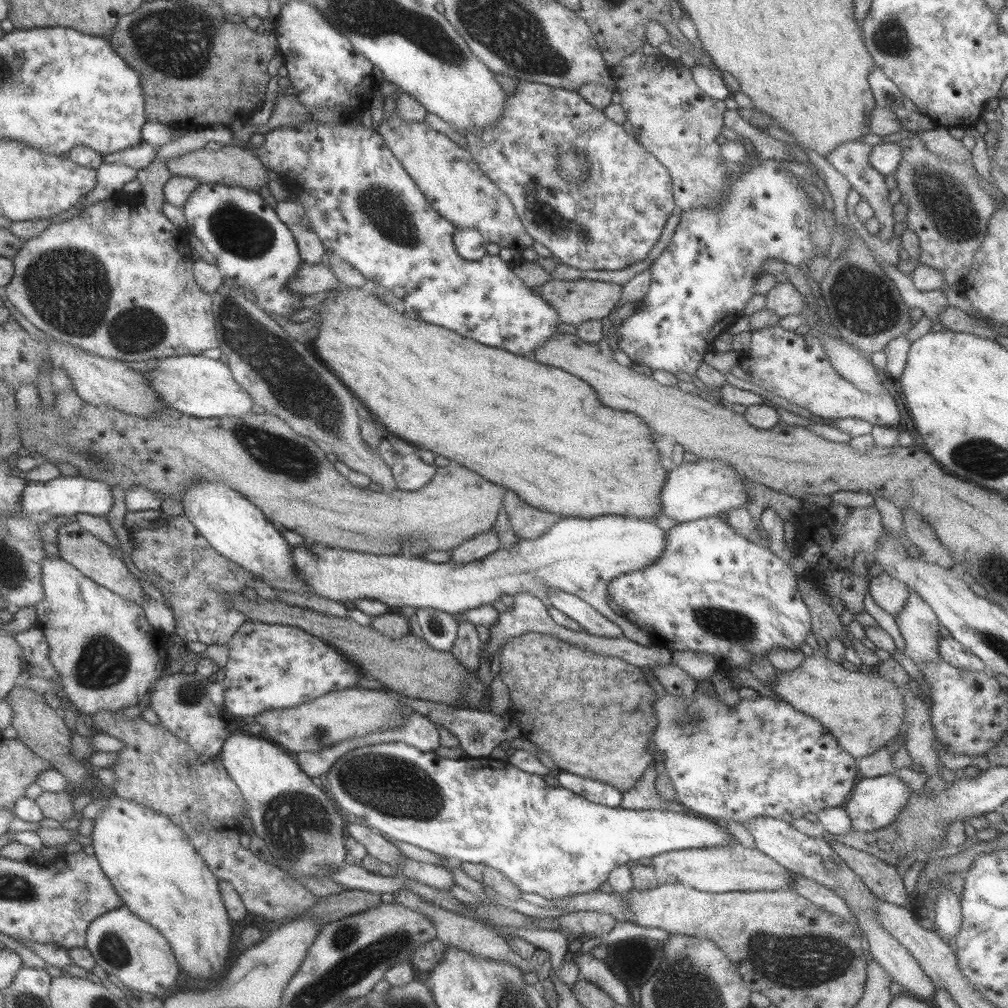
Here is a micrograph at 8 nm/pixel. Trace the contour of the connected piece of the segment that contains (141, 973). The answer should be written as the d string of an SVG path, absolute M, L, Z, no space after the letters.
M123 904L99 914L87 924L84 947L91 953L97 966L115 976L129 989L153 996L161 994L164 998L177 989L175 984L181 976L181 970L176 964L169 942L156 928L135 916Z

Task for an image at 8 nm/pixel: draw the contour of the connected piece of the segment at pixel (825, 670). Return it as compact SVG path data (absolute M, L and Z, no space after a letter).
M826 648L813 649L812 657L806 657L793 670L781 672L775 670L774 682L770 685L775 694L798 712L815 718L831 735L844 752L853 759L865 757L882 748L891 738L895 738L899 727L903 723L904 704L903 689L897 688L891 680L878 676L873 670L860 669L856 671L846 670L841 663L833 662L826 657Z

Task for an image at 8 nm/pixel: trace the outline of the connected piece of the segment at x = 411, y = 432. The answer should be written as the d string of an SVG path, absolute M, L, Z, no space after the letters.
M341 286L335 291L327 292L327 297L319 302L317 317L320 326L318 334L311 340L313 352L339 376L339 380L359 398L371 416L391 434L413 443L419 448L431 450L433 454L444 456L454 460L461 466L478 474L481 479L487 480L505 490L515 492L523 502L543 510L560 514L563 517L581 516L593 517L605 514L619 514L635 516L635 518L647 518L652 520L661 512L661 499L659 492L665 485L668 472L659 464L659 452L655 450L655 444L649 434L651 429L635 414L611 407L603 406L597 399L597 393L583 382L579 377L573 376L560 368L541 364L533 358L521 355L513 355L502 349L487 347L477 344L471 339L461 338L455 332L449 332L447 328L439 328L433 324L423 324L421 320L411 320L405 313L399 313L379 300L375 294L364 294L362 288Z

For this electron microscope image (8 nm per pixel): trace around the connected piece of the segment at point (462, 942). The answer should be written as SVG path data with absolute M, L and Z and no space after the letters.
M399 890L399 892L395 892L393 896L394 900L405 906L405 908L411 908L411 910L415 910L415 912L427 916L436 928L436 938L441 940L443 944L455 946L455 948L465 950L465 952L469 952L469 954L473 954L473 956L479 956L479 958L487 958L486 960L500 961L501 963L509 964L523 974L531 971L530 963L526 962L521 956L518 956L514 952L514 949L507 945L505 938L495 933L495 931L491 931L491 928L487 925L482 925L463 915L449 912L437 905L431 905L430 902L419 898L419 896L411 892L411 890Z

